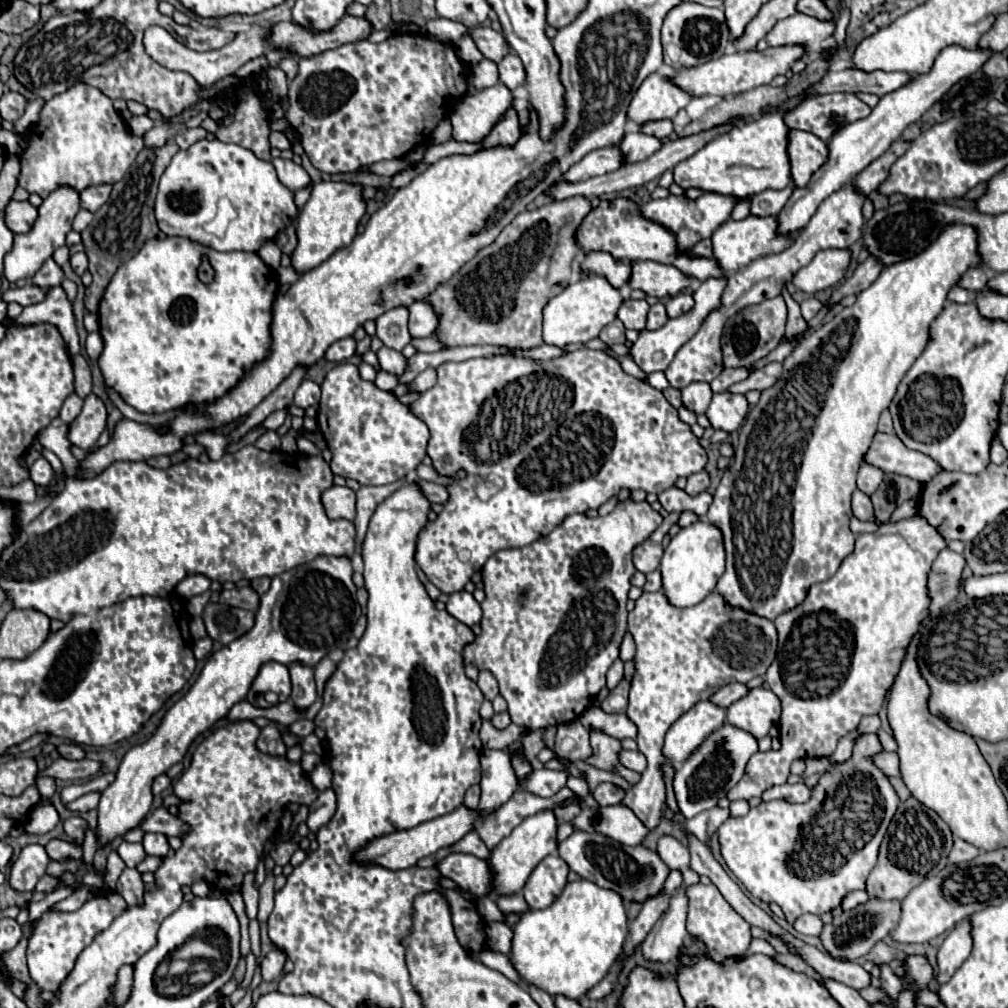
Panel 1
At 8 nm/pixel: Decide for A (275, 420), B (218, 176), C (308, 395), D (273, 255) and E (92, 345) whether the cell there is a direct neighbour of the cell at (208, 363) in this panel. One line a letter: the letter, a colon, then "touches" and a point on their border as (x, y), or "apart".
A: apart
B: touches (191, 240)
C: apart
D: touches (263, 261)
E: touches (103, 344)

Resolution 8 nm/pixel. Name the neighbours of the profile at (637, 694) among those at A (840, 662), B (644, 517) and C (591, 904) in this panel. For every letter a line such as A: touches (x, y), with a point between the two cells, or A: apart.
A: touches (776, 647)
B: touches (626, 621)
C: apart

